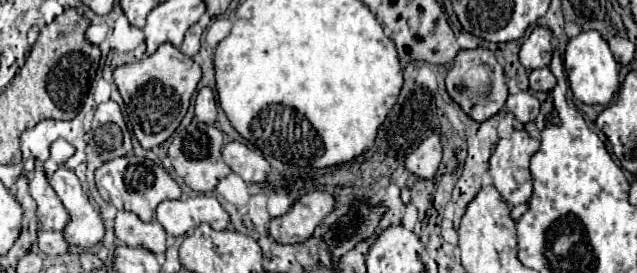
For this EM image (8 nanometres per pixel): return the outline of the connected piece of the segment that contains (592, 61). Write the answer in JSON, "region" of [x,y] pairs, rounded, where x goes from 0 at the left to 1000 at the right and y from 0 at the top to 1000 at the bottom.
{"region":[[[914,114],[911,128],[904,128],[892,150],[889,187],[885,187],[885,245],[892,267],[895,326],[898,326],[901,355],[914,377],[954,385],[973,319],[970,227],[964,216],[954,158],[942,136],[939,114]]]}

